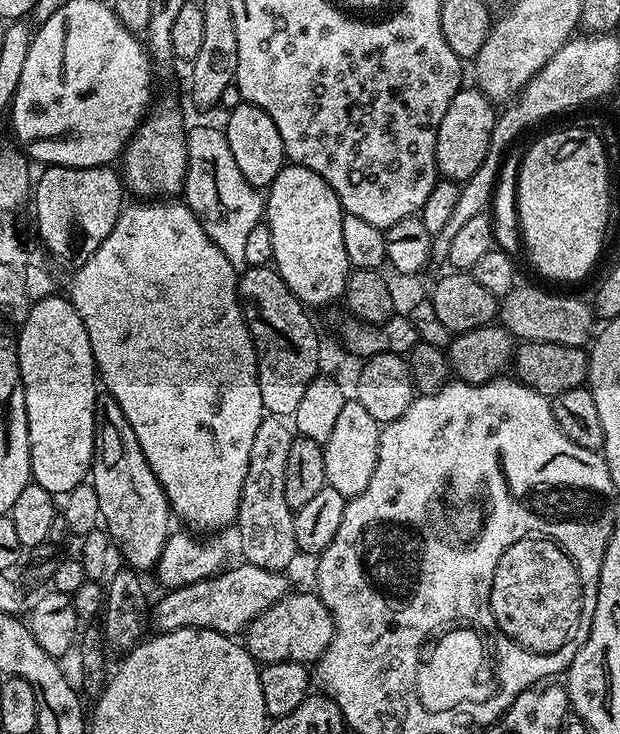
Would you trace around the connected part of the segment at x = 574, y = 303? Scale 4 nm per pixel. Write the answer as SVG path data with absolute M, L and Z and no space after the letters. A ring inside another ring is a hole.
M519 284L511 287L498 304L499 323L511 336L520 342L542 341L572 347L581 347L587 343L594 321L589 305L587 307L574 296L552 294L528 284Z

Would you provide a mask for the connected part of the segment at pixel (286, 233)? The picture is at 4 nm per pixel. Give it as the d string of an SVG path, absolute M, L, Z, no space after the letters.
M285 163L266 189L266 223L272 243L271 263L282 278L282 282L286 282L286 286L305 306L328 304L331 300L339 301L344 295L344 283L350 271L346 246L342 246L344 215L346 213L340 207L330 185L318 174L314 174L314 170L304 168L300 164Z

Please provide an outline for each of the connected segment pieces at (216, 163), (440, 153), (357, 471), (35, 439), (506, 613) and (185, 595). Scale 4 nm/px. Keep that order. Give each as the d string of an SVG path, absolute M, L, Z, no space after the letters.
M208 124L189 127L184 142L188 165L182 181L183 203L188 205L210 242L214 242L229 262L233 266L243 265L248 229L262 220L261 193L242 178L242 172L234 162L234 154L230 154L230 142L226 142L219 127L211 128Z
M472 86L461 87L446 106L436 125L436 171L453 182L463 182L478 170L488 153L494 123L493 105L483 92Z
M354 398L345 399L344 405L338 410L338 416L334 421L334 428L330 430L328 440L323 441L324 449L324 483L327 487L338 490L345 498L351 498L361 493L366 488L366 482L370 480L373 473L378 454L378 442L380 440L380 429L382 425L370 413L363 408Z
M60 295L35 301L19 325L20 336L18 332L14 340L20 387L24 390L32 480L53 494L74 490L89 475L98 394L90 334L86 334L86 326L71 299Z
M527 536L512 543L499 556L491 576L488 605L499 630L532 652L556 652L567 641L580 610L580 575L572 557L554 540Z
M243 562L237 565L237 568L225 567L204 580L167 589L164 597L157 602L156 609L153 612L151 609L150 620L152 616L160 632L173 632L179 628L209 628L225 634L241 633L257 614L283 598L290 585L283 571Z

